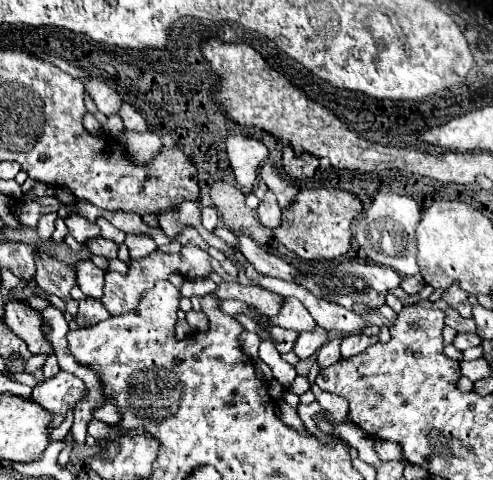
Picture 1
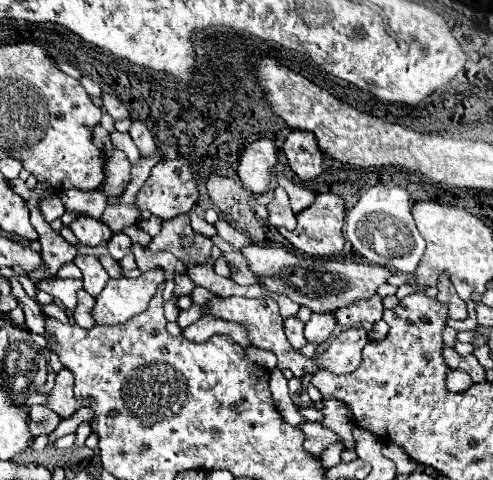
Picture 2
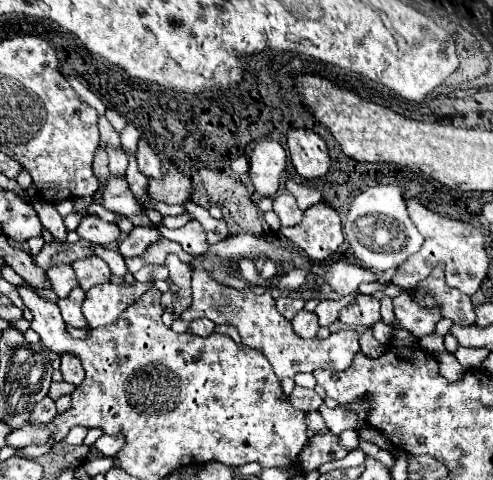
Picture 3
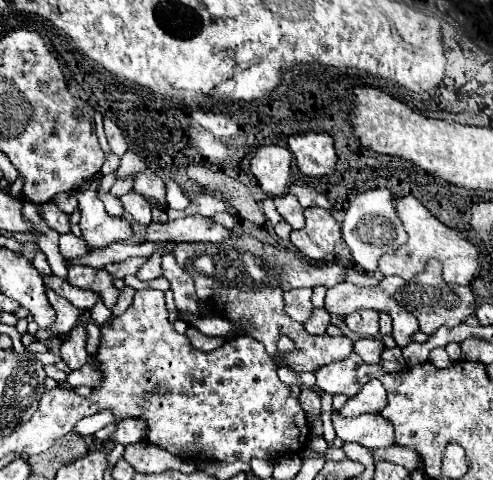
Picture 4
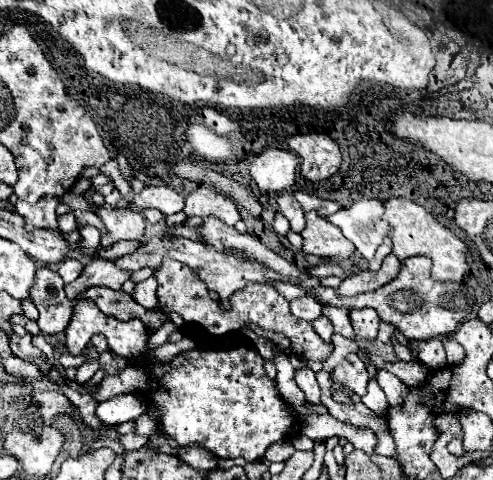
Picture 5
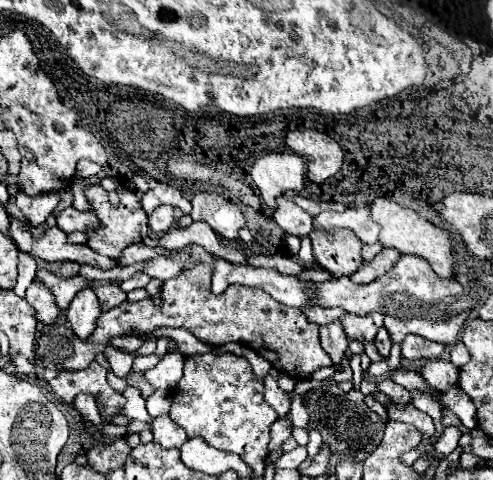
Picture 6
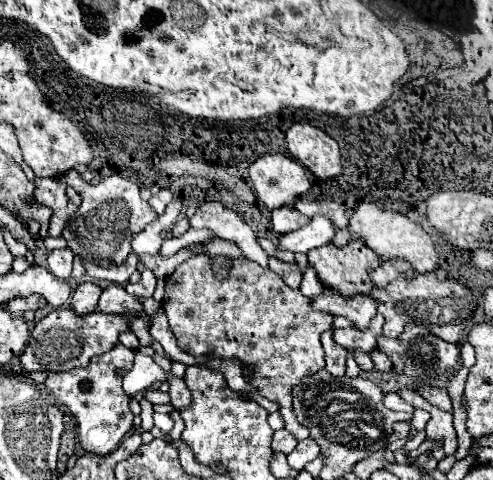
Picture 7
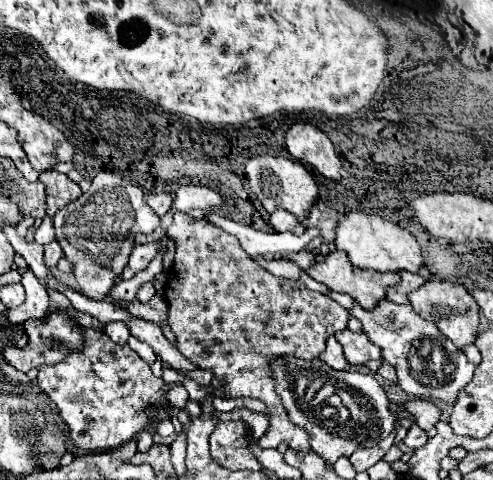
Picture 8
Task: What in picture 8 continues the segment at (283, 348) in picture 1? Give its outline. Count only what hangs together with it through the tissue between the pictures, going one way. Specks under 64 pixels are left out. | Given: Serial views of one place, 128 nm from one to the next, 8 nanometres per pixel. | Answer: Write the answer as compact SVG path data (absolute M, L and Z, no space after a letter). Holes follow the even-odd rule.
M334 336L328 338L326 350L320 354L320 360L326 362L328 366L332 366L334 370L344 370L344 368L348 368L348 362L346 362L346 358L344 358L344 354L342 354L342 348L340 348L340 344L338 344L338 340L336 340Z

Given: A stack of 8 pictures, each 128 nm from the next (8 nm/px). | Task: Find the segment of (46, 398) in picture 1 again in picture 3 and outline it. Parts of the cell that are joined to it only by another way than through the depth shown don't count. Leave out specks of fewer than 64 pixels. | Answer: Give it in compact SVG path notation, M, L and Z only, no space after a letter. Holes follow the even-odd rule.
M60 356L60 362L62 362L60 372L64 380L78 386L84 380L84 368L80 368L80 360L76 360L74 356Z

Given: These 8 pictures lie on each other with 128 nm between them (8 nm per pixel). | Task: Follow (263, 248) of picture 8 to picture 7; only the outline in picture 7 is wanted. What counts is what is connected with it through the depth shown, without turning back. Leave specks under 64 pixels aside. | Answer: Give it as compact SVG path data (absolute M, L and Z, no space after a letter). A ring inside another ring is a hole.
M314 216L310 220L308 226L296 230L296 232L288 232L284 236L278 236L276 248L282 252L300 252L306 254L308 250L316 248L316 246L324 246L332 240L336 228L330 224L330 220L326 216Z

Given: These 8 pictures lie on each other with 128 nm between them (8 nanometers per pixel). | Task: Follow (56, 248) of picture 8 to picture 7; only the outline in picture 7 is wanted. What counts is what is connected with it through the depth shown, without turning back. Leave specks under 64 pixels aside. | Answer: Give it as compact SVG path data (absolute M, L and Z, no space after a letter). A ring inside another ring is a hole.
M68 248L50 250L48 252L48 268L50 268L50 272L60 280L68 280L70 272L72 272L72 258L74 258L74 254Z

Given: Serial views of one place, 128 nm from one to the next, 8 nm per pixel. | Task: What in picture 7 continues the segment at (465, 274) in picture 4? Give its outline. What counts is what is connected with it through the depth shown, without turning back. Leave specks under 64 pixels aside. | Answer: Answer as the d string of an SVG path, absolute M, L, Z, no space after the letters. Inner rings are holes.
M360 204L354 214L348 218L348 232L358 234L360 240L372 248L382 260L394 260L402 258L408 260L408 264L418 272L434 272L438 268L438 254L434 250L432 238L422 230L420 224L414 224L404 214L394 210L382 210L374 204Z

